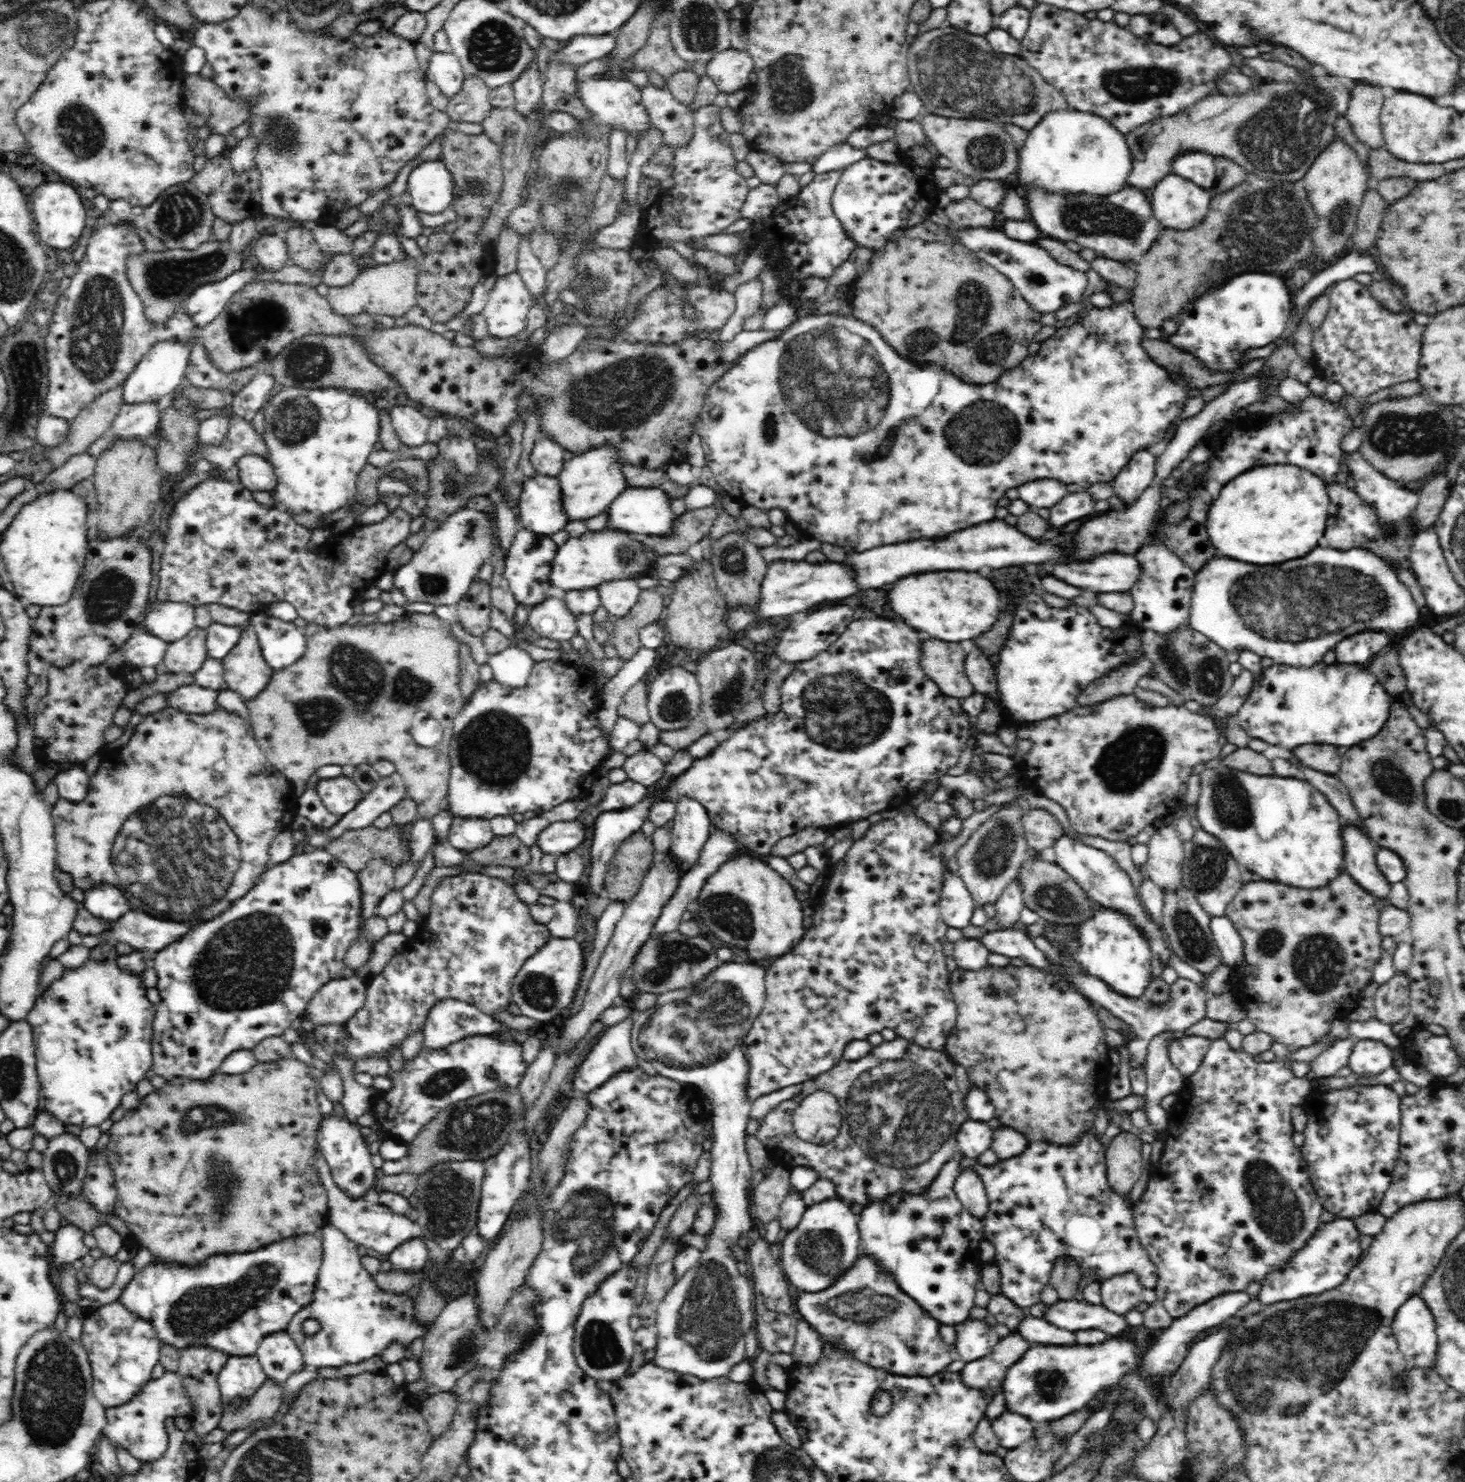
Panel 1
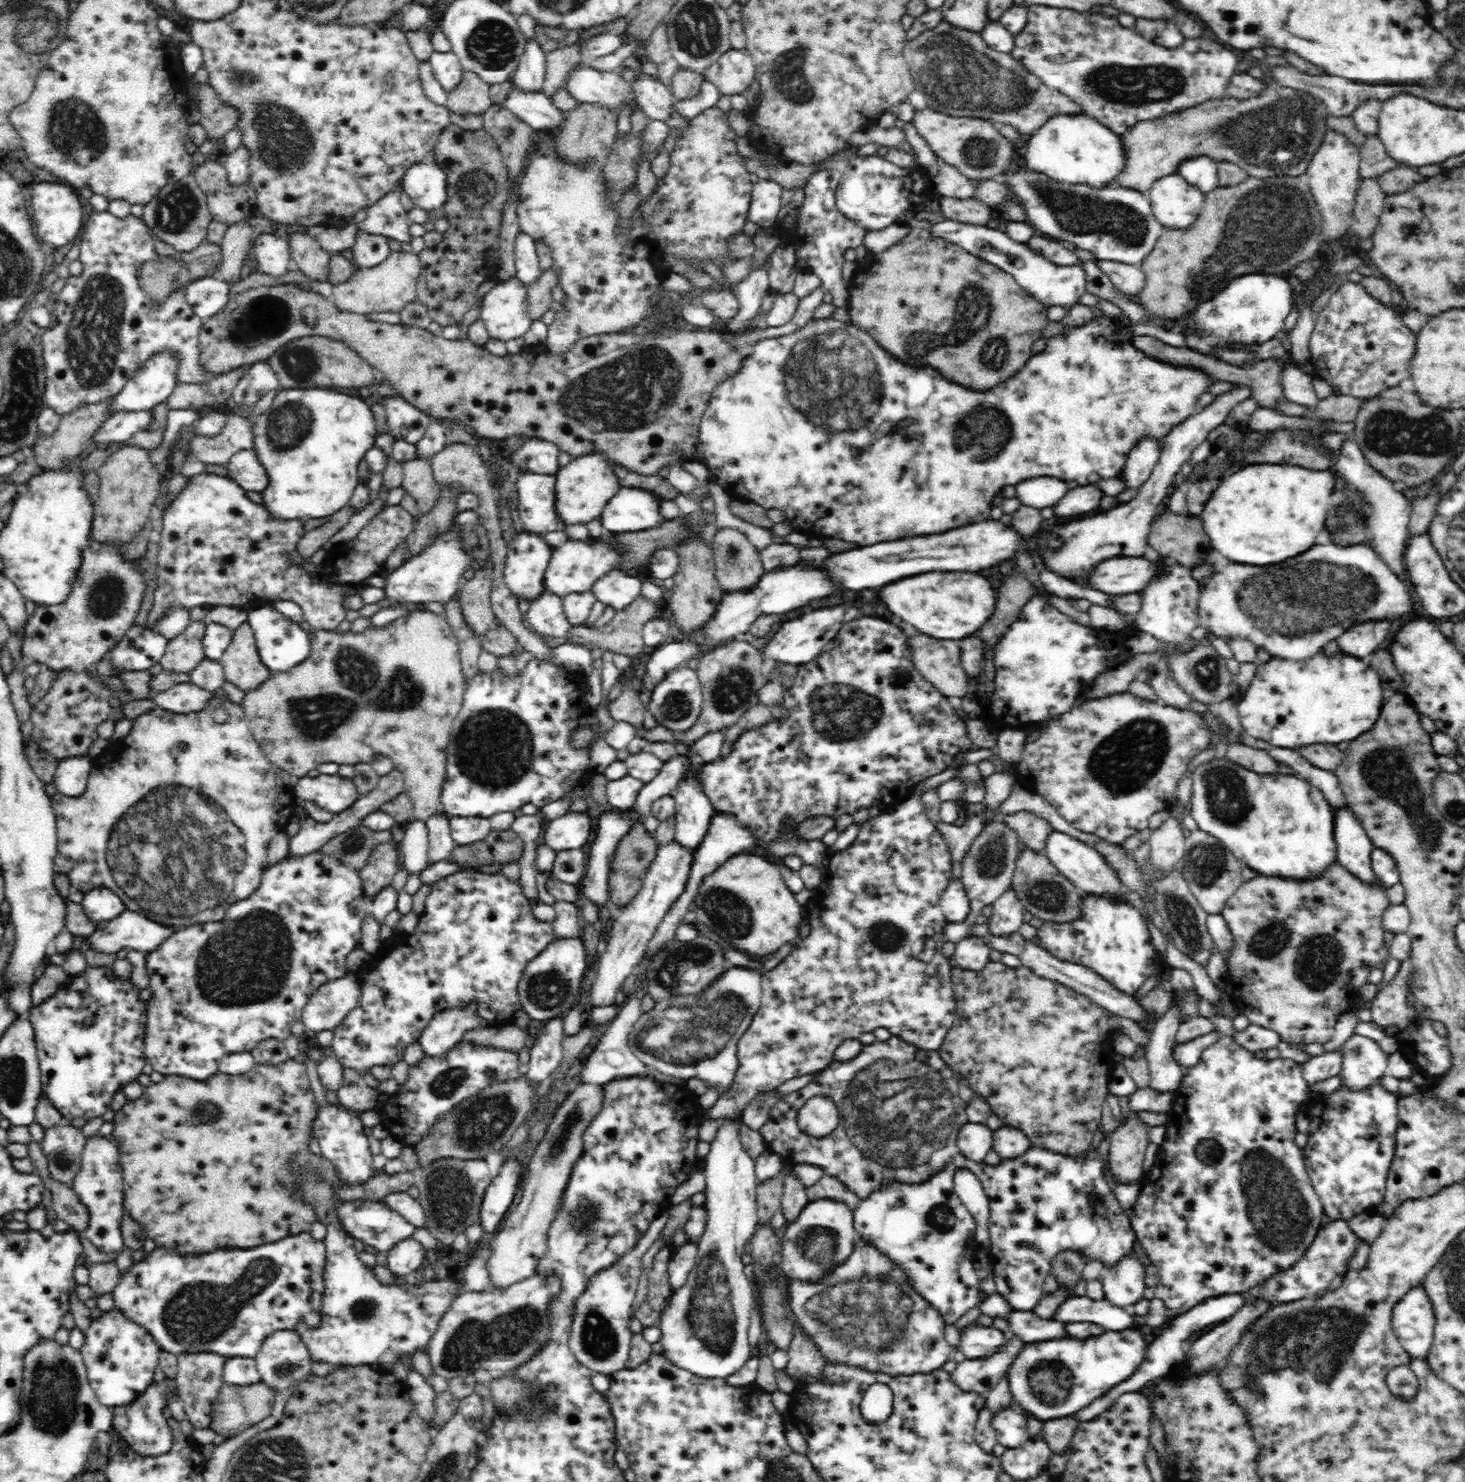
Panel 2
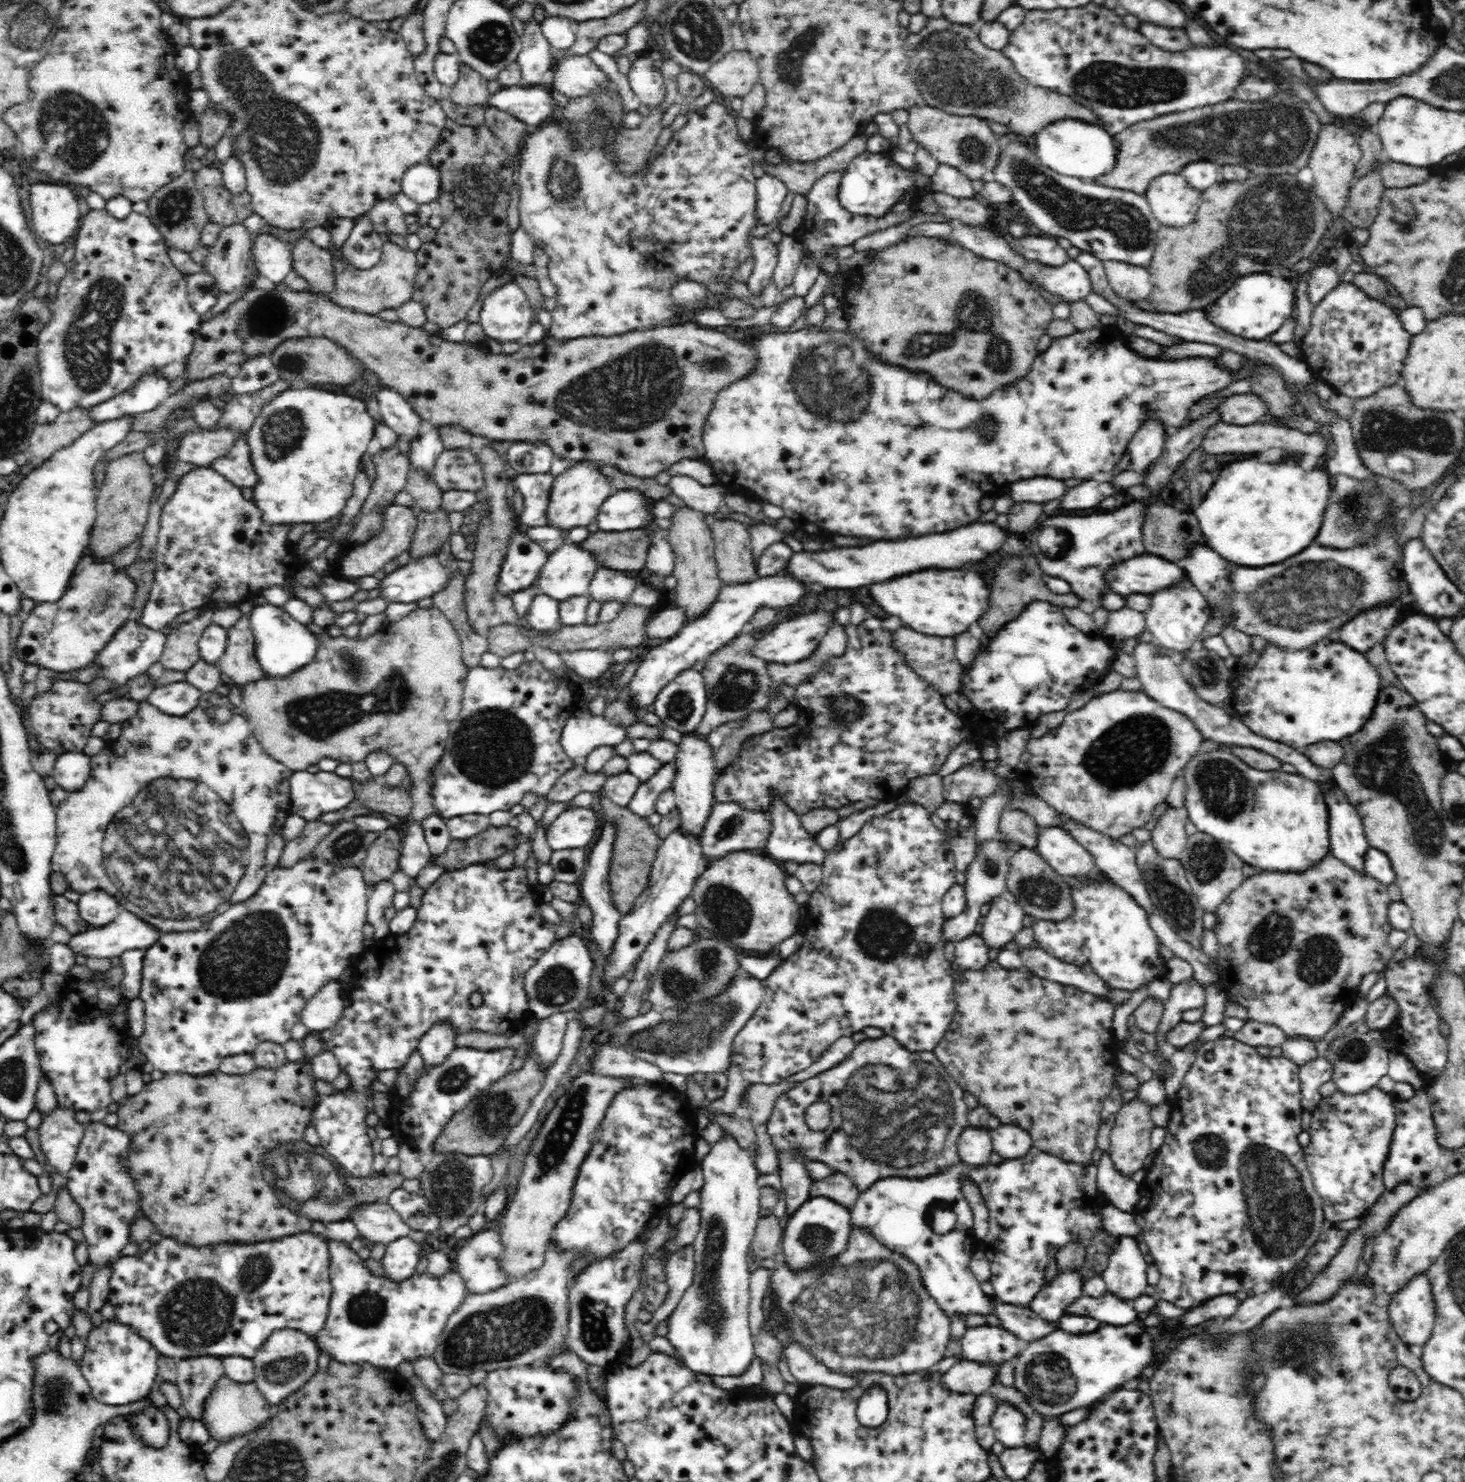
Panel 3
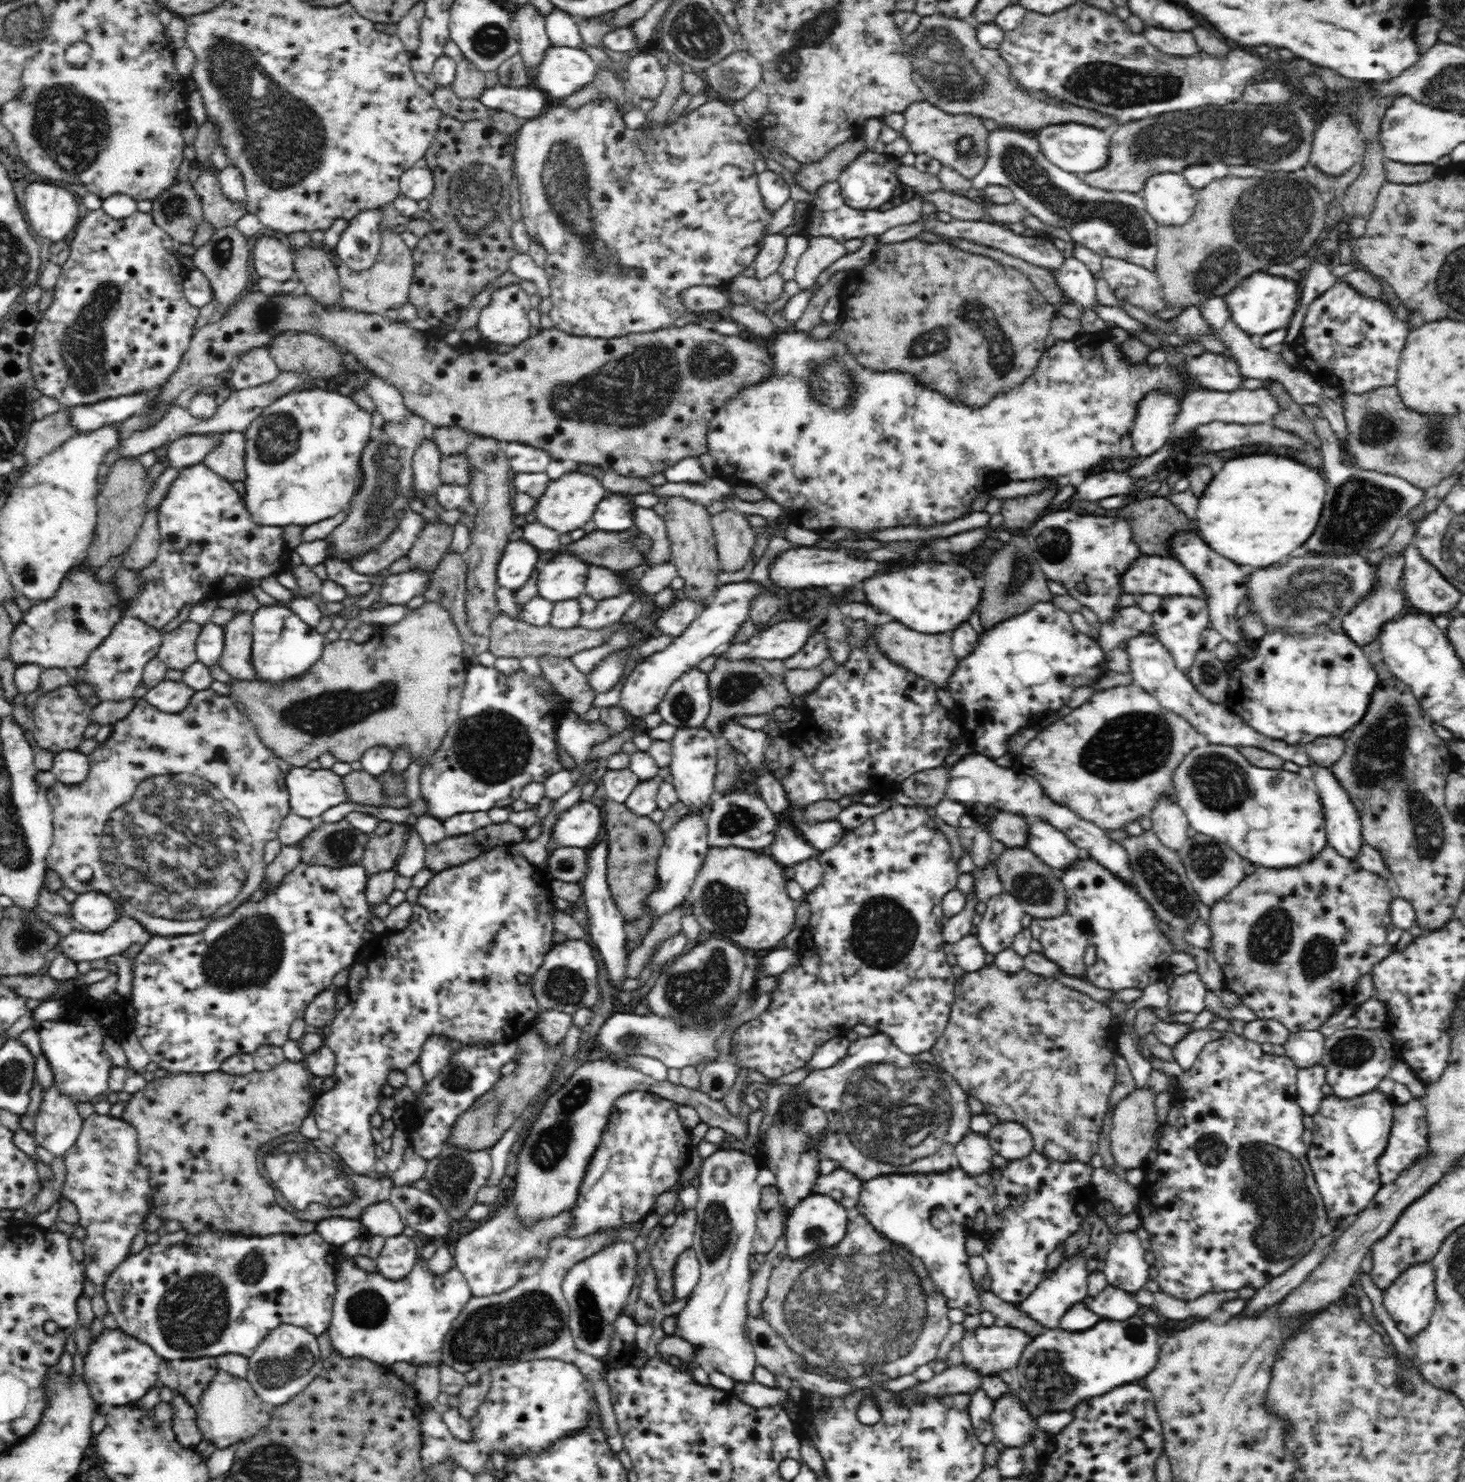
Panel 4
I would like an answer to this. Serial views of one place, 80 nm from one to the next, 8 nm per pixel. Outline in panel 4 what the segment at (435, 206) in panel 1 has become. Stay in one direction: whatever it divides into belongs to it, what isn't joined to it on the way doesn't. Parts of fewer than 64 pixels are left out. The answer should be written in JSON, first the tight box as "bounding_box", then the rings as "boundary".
{"bounding_box":[399,160,434,201],"boundary":[[[418,160],[410,169],[406,170],[399,180],[400,194],[415,201],[428,198],[434,188],[434,177],[426,161]]]}

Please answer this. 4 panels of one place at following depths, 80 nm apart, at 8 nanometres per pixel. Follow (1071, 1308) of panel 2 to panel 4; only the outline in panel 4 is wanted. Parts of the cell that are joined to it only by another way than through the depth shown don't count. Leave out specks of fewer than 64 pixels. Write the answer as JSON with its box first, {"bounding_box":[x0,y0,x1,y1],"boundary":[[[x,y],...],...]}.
{"bounding_box":[1084,1283,1143,1321],"boundary":[[[1108,1283],[1098,1294],[1084,1298],[1086,1305],[1100,1318],[1123,1321],[1143,1309],[1136,1300],[1138,1294]]]}

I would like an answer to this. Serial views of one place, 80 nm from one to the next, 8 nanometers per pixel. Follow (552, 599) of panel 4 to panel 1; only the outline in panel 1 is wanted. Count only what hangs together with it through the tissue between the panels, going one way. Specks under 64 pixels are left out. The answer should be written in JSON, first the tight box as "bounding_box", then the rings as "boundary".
{"bounding_box":[547,528,652,591],"boundary":[[[606,528],[602,531],[589,531],[578,538],[570,537],[556,550],[551,562],[550,572],[547,574],[550,587],[554,590],[584,591],[595,589],[598,584],[618,578],[635,578],[652,563],[643,551],[641,535],[620,530]]]}

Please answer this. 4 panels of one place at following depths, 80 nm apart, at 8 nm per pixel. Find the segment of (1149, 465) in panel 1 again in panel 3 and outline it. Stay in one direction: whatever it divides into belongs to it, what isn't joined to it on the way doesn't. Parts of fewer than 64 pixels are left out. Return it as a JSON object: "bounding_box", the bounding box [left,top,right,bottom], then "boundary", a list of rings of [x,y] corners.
{"bounding_box":[1127,417,1171,471],"boundary":[[[1146,417],[1129,438],[1127,450],[1132,469],[1143,471],[1160,458],[1171,429],[1160,417]]]}

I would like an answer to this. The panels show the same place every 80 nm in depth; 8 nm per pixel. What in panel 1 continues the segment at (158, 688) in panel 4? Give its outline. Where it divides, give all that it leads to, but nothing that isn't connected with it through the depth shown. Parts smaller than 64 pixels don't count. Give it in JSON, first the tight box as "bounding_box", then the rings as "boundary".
{"bounding_box":[165,684,218,714],"boundary":[[[186,684],[165,696],[168,707],[184,713],[204,714],[218,706],[218,691],[202,688],[197,684]]]}

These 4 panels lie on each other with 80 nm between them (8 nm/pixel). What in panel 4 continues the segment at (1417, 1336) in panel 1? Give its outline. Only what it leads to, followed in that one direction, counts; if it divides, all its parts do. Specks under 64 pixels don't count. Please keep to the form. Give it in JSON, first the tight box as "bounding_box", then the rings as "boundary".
{"bounding_box":[1382,1261,1436,1339],"boundary":[[[1420,1261],[1407,1266],[1391,1283],[1382,1291],[1382,1304],[1391,1318],[1396,1322],[1397,1328],[1408,1339],[1421,1328],[1424,1328],[1434,1310],[1436,1301],[1436,1273],[1433,1262]]]}

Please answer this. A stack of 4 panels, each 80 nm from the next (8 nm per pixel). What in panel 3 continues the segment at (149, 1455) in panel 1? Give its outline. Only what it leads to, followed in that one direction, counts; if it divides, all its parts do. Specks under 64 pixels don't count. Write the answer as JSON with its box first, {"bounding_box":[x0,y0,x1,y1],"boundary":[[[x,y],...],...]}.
{"bounding_box":[128,1403,169,1447],"boundary":[[[149,1403],[142,1412],[128,1415],[128,1419],[132,1423],[136,1423],[140,1435],[146,1439],[148,1445],[161,1447],[167,1441],[169,1429],[167,1428],[166,1417],[163,1416],[159,1407],[154,1403]]]}

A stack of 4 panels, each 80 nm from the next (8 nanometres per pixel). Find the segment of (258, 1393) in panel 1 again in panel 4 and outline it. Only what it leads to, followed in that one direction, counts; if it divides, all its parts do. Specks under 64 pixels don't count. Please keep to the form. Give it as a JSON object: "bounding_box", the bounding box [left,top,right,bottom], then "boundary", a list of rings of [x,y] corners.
{"bounding_box":[195,1370,271,1450],"boundary":[[[218,1370],[204,1390],[201,1390],[195,1404],[195,1413],[196,1424],[203,1434],[203,1440],[214,1444],[215,1449],[224,1450],[244,1442],[266,1427],[270,1420],[271,1407],[255,1395],[246,1378],[235,1377]]]}

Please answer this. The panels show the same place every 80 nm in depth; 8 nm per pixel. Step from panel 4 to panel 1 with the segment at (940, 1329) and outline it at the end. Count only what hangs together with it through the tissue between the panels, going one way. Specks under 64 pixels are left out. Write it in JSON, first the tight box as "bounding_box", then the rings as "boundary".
{"bounding_box":[795,1253,956,1376],"boundary":[[[870,1253],[859,1254],[833,1283],[822,1290],[800,1289],[795,1305],[796,1310],[800,1312],[801,1320],[820,1334],[823,1345],[841,1350],[843,1354],[850,1352],[849,1356],[861,1364],[883,1368],[884,1372],[896,1376],[933,1375],[938,1371],[947,1370],[948,1365],[956,1357],[952,1353],[952,1346],[942,1339],[941,1322],[934,1315],[930,1315],[930,1311],[926,1311],[914,1297],[908,1295],[896,1281],[896,1275],[888,1274],[878,1261],[878,1257]]]}

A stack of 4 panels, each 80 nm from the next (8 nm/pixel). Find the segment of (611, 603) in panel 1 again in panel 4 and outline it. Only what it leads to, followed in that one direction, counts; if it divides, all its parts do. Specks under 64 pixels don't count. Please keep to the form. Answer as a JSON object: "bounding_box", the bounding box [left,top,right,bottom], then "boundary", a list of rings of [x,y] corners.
{"bounding_box":[585,565,624,601],"boundary":[[[588,565],[585,576],[585,594],[592,596],[596,601],[624,594],[624,589],[620,587],[618,572],[596,565]]]}

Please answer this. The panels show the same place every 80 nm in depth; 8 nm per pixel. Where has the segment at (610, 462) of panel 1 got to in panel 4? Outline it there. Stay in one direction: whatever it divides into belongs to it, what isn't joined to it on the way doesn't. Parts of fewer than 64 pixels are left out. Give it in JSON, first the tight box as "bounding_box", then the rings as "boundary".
{"bounding_box":[529,471,610,534],"boundary":[[[570,471],[558,479],[552,479],[546,485],[544,492],[535,500],[529,519],[554,530],[558,534],[569,534],[578,530],[592,518],[598,502],[610,493],[590,474]]]}

